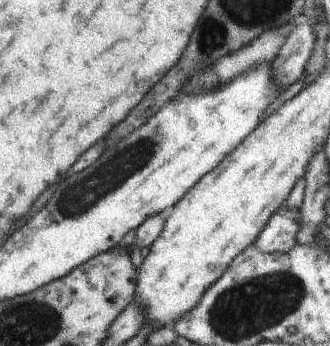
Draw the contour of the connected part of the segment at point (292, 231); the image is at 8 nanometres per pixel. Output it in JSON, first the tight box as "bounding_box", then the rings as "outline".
{"bounding_box":[254,206,300,253],"outline":[[[282,206],[281,210],[270,218],[254,246],[262,253],[286,253],[295,246],[300,228],[300,210],[287,210]]]}

